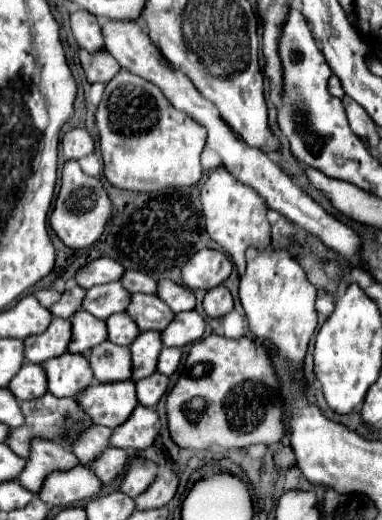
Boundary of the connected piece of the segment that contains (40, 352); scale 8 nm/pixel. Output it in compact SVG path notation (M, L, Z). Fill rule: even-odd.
M53 317L53 323L45 333L25 339L25 359L31 363L45 363L53 357L65 355L69 341L71 341L71 319Z

